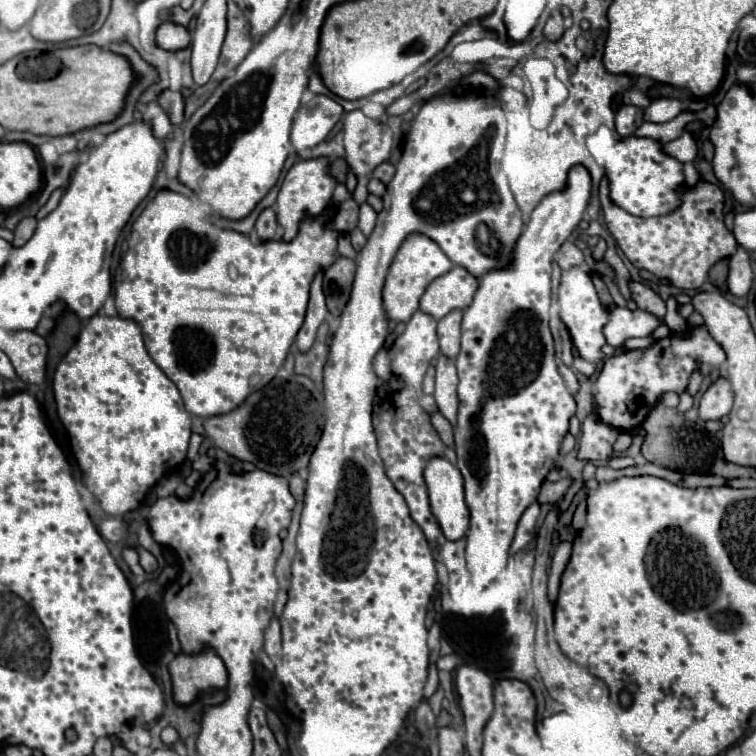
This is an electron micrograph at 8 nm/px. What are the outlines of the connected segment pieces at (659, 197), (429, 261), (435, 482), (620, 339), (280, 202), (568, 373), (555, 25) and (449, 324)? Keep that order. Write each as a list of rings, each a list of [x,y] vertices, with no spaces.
[[[623,137],[605,165],[611,201],[637,217],[661,217],[681,205],[681,187],[685,183],[683,163],[663,153],[663,143],[649,137]]]
[[[411,233],[403,245],[399,247],[389,275],[385,279],[385,289],[383,289],[383,305],[385,313],[393,321],[409,321],[411,315],[419,309],[419,299],[425,293],[425,287],[439,275],[447,273],[453,267],[449,257],[443,253],[443,249],[429,237],[421,233]]]
[[[435,457],[425,467],[431,509],[445,539],[457,541],[469,529],[469,509],[463,495],[463,475],[447,459]]]
[[[615,307],[611,311],[609,323],[603,327],[603,335],[607,337],[607,343],[613,347],[623,347],[623,343],[631,337],[649,337],[653,331],[663,325],[661,317],[655,317],[653,313],[647,313],[643,309],[627,309],[627,307]]]
[[[315,157],[315,159],[305,159],[305,161],[297,161],[289,173],[283,179],[279,197],[275,201],[275,213],[277,213],[277,221],[283,227],[283,239],[291,241],[297,231],[299,231],[299,221],[305,215],[317,215],[321,213],[327,203],[333,197],[333,189],[335,189],[337,181],[335,177],[329,175],[329,159],[327,157]]]
[[[563,363],[559,365],[559,373],[561,373],[561,377],[563,377],[563,381],[565,381],[567,389],[569,389],[571,393],[577,393],[577,389],[579,389],[579,383],[577,383],[577,377],[575,377],[575,373],[573,373],[569,367],[565,367]]]
[[[551,17],[547,21],[547,25],[545,25],[545,37],[549,41],[557,41],[563,35],[563,31],[565,31],[565,27],[563,27],[563,23],[561,23],[559,17]]]
[[[455,309],[447,313],[437,325],[437,335],[439,335],[439,345],[441,353],[445,357],[457,357],[459,353],[459,337],[461,337],[461,309]]]

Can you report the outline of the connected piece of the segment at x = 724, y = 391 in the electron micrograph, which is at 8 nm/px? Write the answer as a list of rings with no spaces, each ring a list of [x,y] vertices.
[[[719,377],[701,397],[699,401],[699,415],[703,421],[709,419],[723,419],[733,405],[733,389],[725,377]]]

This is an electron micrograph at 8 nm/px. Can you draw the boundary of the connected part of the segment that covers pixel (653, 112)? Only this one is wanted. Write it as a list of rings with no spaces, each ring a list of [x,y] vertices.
[[[655,99],[647,109],[645,109],[645,121],[653,123],[665,123],[671,121],[681,113],[681,103],[677,99]]]

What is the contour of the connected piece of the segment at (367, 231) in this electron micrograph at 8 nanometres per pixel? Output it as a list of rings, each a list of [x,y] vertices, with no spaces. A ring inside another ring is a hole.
[[[367,203],[361,205],[361,211],[359,211],[359,229],[363,231],[363,235],[371,235],[371,229],[375,227],[375,221],[377,221],[377,213],[373,211],[373,207],[369,207]]]

